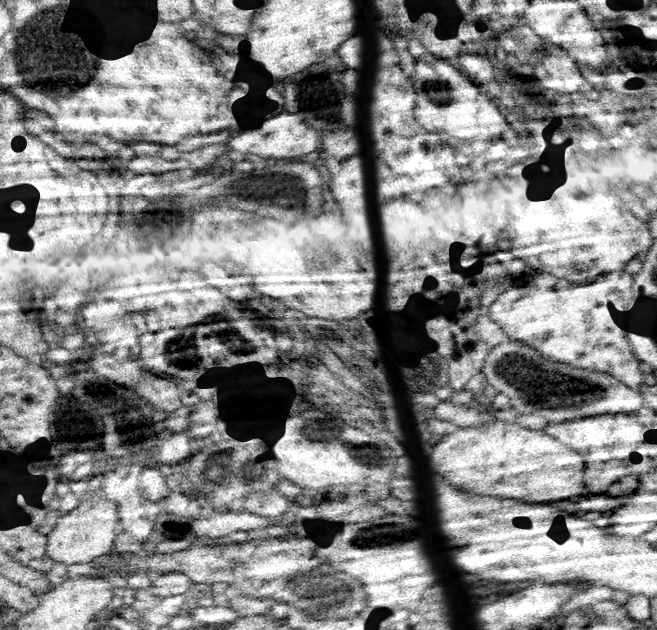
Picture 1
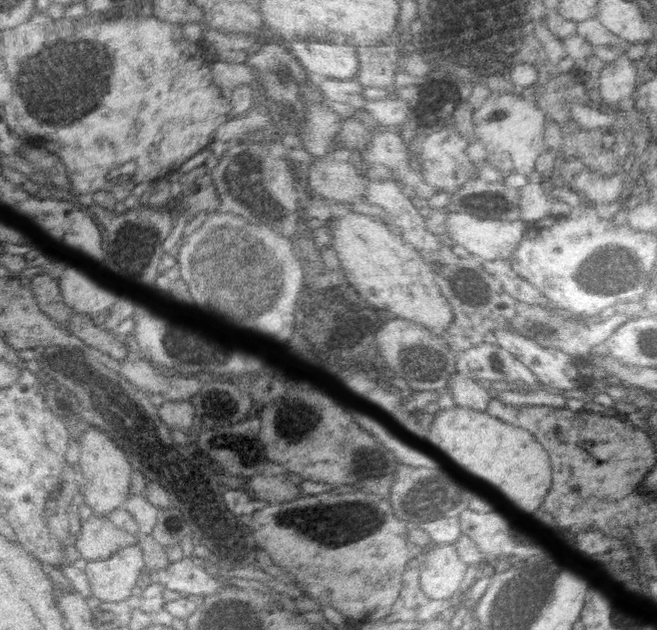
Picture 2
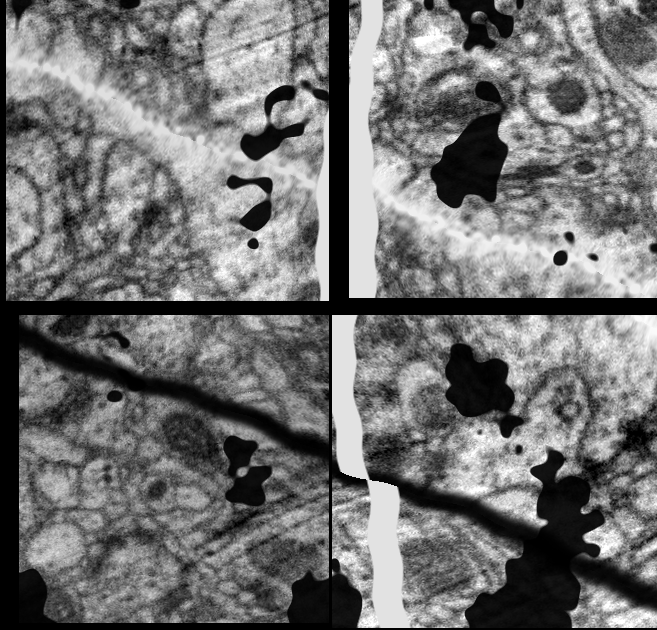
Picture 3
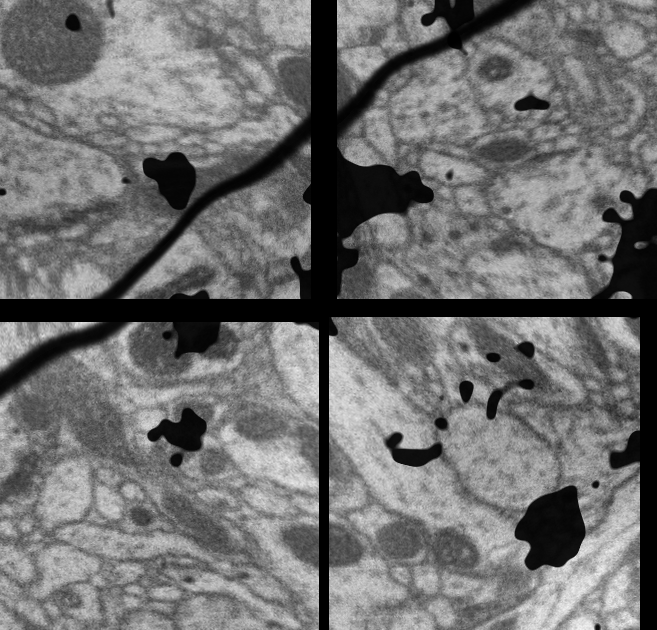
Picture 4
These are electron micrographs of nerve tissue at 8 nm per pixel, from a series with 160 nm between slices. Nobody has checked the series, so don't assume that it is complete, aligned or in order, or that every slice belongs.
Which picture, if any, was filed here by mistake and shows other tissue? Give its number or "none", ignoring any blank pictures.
none

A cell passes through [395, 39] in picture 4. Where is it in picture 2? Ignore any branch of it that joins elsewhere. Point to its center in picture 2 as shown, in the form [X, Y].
[377, 72]

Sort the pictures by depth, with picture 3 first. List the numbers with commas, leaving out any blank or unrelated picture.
3, 1, 4, 2

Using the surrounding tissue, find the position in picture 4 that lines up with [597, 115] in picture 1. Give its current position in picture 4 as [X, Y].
[655, 80]

